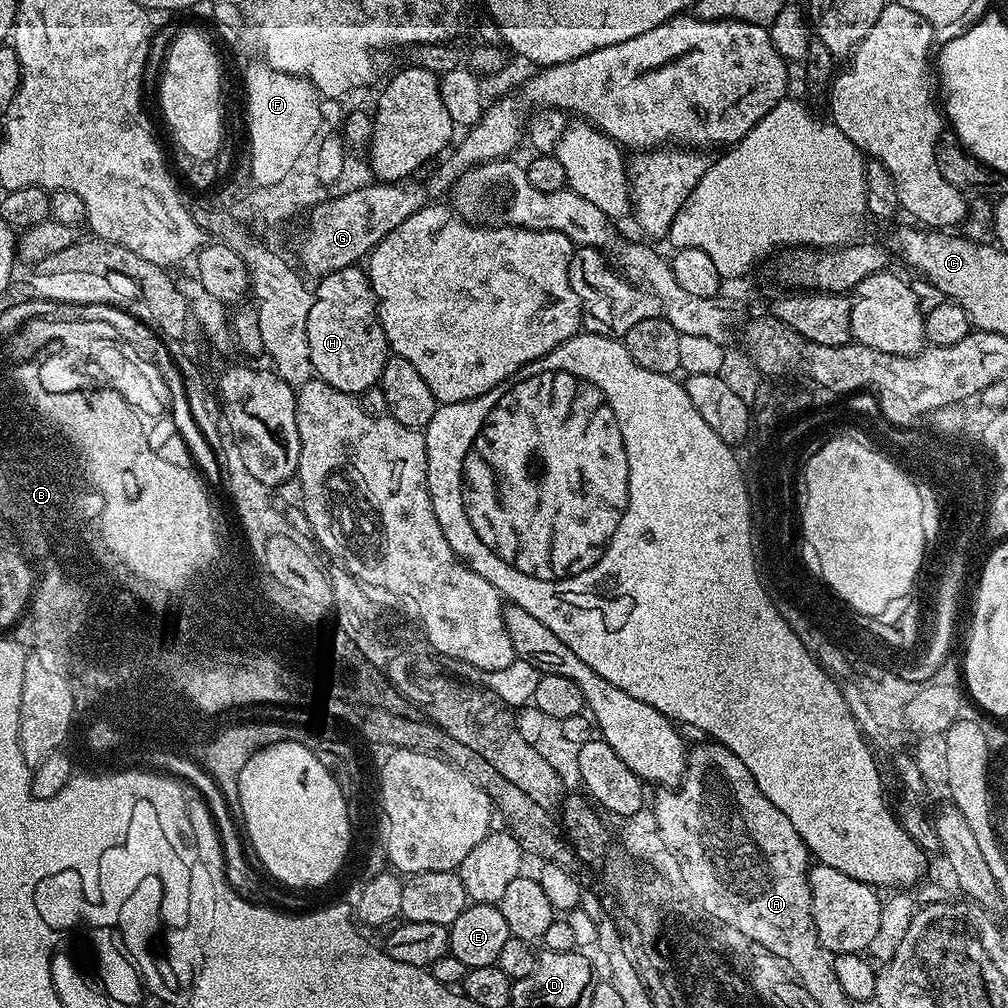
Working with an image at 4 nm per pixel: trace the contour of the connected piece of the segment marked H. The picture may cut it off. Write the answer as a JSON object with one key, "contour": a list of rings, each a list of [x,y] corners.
{"contour":[[[353,266],[334,270],[328,276],[319,277],[312,294],[310,318],[306,318],[306,338],[310,342],[310,362],[312,371],[334,390],[359,394],[367,388],[375,388],[380,383],[380,375],[386,366],[390,349],[388,339],[382,330],[380,314],[376,310],[376,295],[368,281],[368,273],[363,267]]]}

